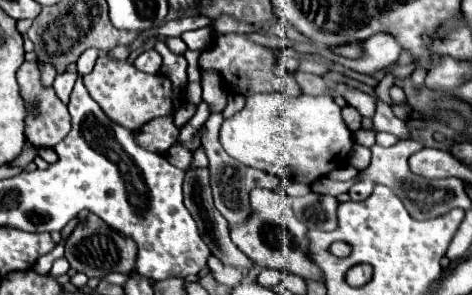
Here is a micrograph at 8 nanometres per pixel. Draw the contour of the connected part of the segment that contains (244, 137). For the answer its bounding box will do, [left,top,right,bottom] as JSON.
[220,93,352,181]

